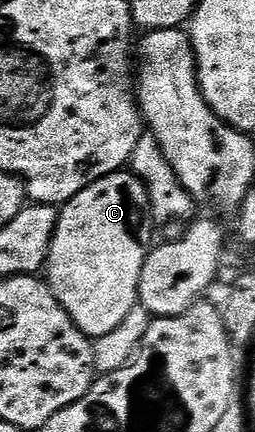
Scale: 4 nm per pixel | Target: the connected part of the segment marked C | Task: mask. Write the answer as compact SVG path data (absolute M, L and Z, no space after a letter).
M129 169L116 171L95 181L60 208L57 228L49 246L47 282L74 325L90 339L96 341L111 333L111 329L119 329L119 325L123 325L123 317L138 306L139 277L143 273L146 254L154 242L153 227L155 220L149 189Z

